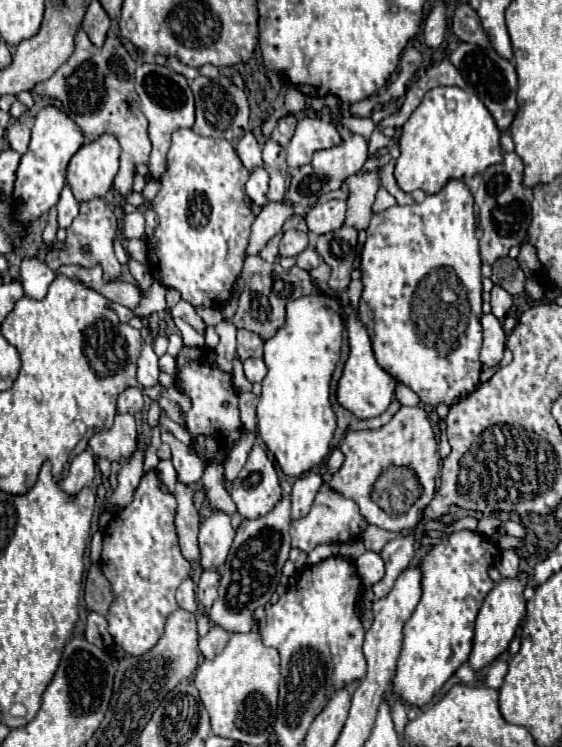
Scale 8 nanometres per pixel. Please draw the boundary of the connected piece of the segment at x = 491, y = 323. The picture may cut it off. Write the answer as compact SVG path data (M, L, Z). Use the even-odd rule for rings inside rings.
M484 314L480 324L484 330L484 344L482 344L480 360L484 366L498 366L502 360L504 346L506 346L506 332L502 328L502 322L494 314Z

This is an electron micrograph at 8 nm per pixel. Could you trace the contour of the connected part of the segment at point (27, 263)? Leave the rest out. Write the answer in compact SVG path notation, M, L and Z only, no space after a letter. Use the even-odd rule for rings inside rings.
M26 258L22 262L20 274L22 274L22 288L26 296L34 300L42 300L48 292L48 286L56 278L56 274L44 262L38 262L36 258Z

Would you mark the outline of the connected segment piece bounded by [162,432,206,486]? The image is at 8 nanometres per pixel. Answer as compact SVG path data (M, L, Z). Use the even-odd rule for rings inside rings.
M162 432L162 442L170 444L172 448L172 464L176 468L178 474L178 482L186 484L186 486L194 486L204 472L204 462L198 454L194 454L190 450L190 446L178 442L170 432Z

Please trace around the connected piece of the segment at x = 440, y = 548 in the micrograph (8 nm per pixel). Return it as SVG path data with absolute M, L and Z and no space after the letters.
M470 530L450 534L420 562L422 598L404 626L404 648L398 660L392 692L406 706L424 706L444 682L468 660L474 638L474 620L486 594L494 588L488 568L494 562L490 542Z

